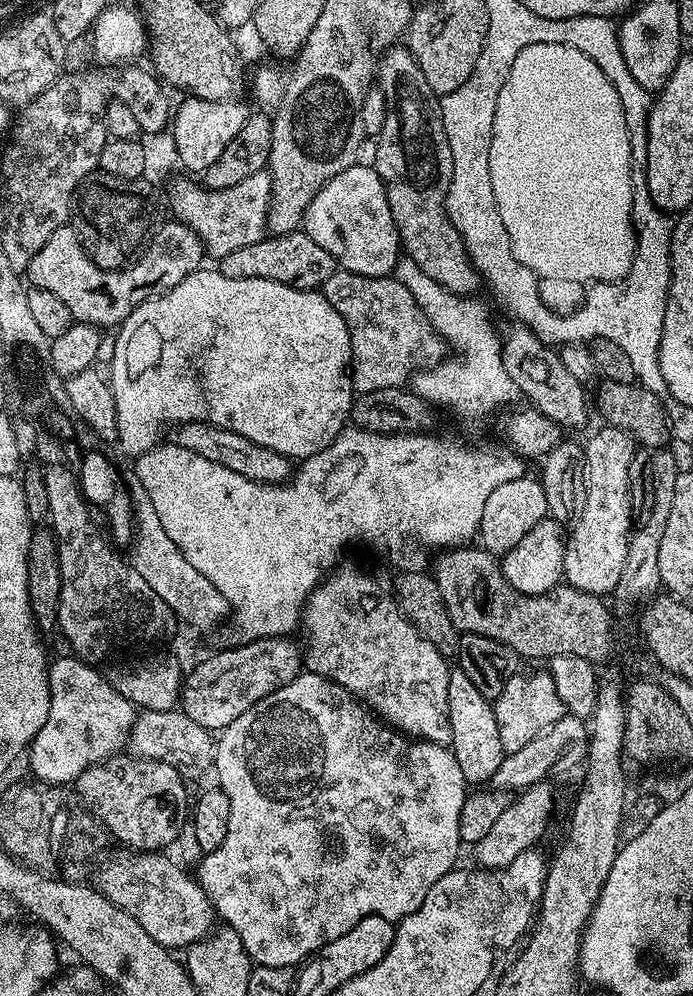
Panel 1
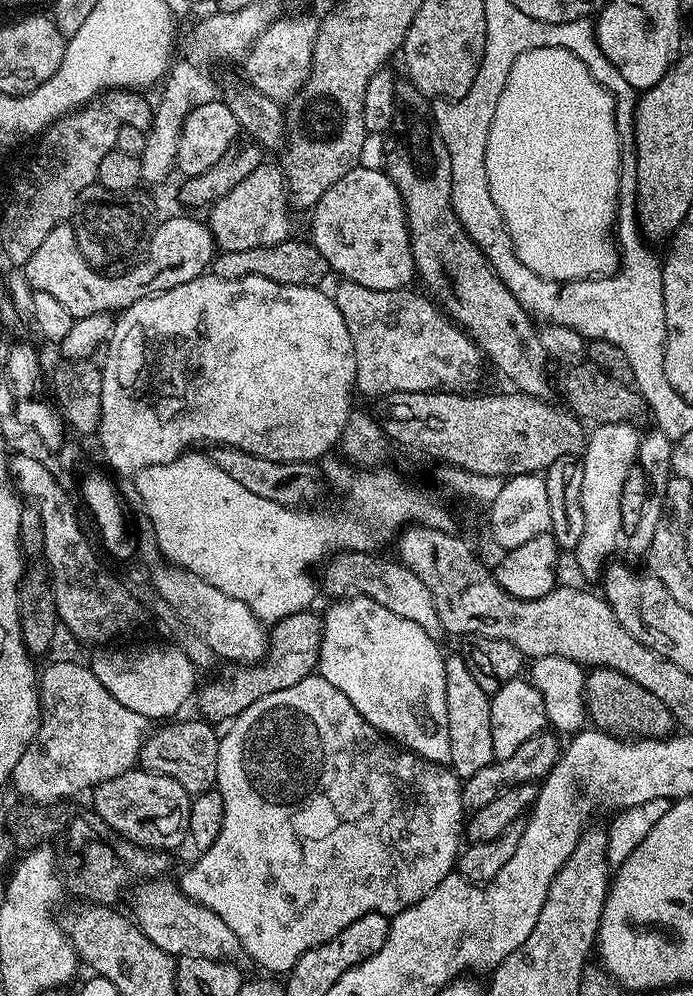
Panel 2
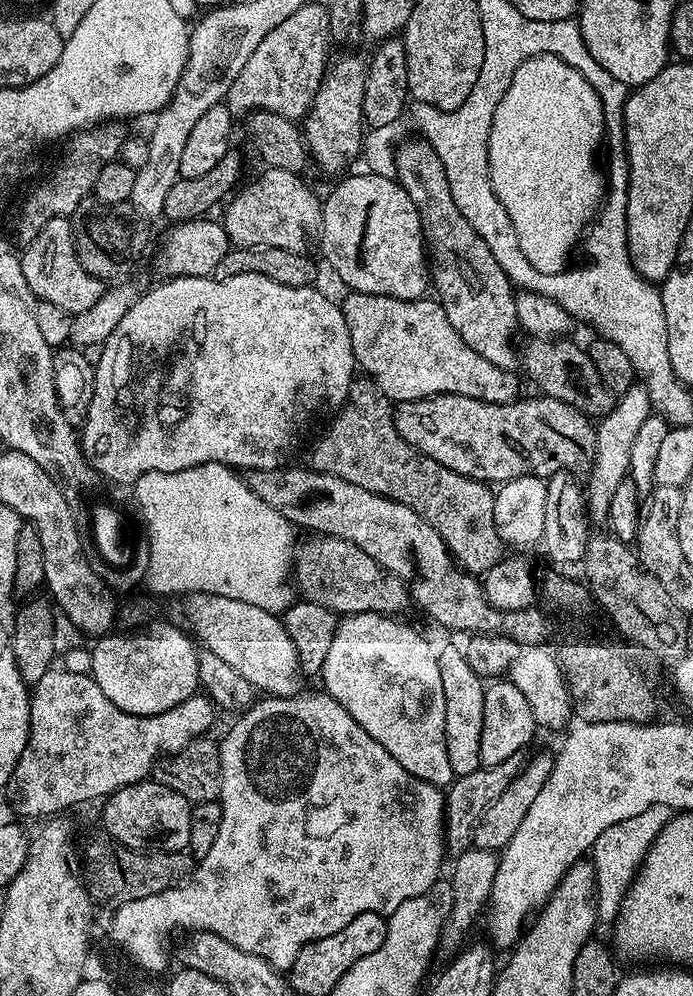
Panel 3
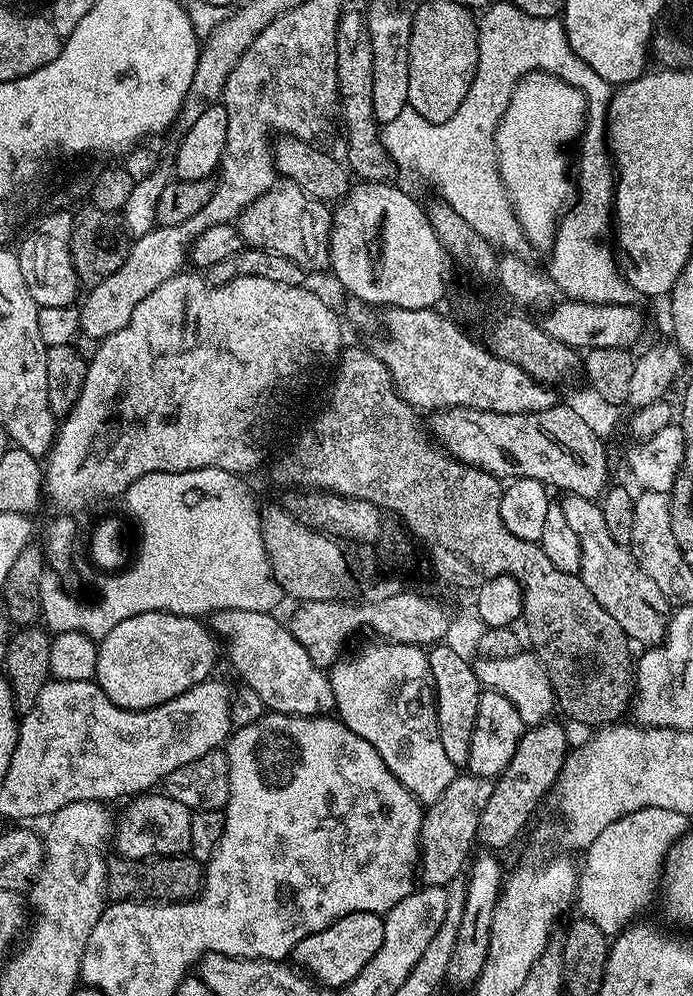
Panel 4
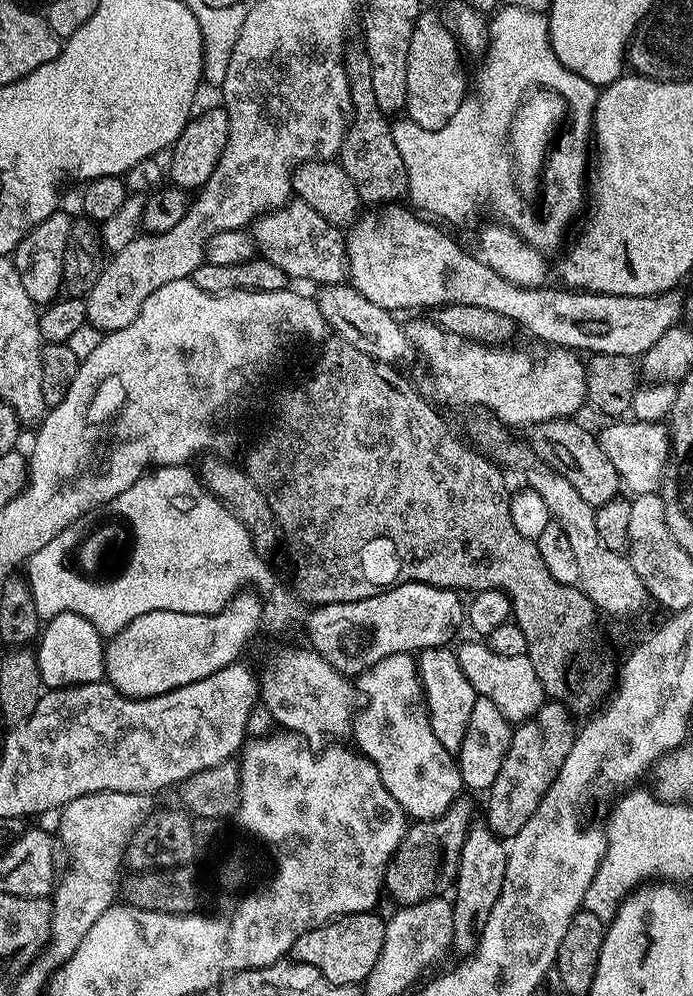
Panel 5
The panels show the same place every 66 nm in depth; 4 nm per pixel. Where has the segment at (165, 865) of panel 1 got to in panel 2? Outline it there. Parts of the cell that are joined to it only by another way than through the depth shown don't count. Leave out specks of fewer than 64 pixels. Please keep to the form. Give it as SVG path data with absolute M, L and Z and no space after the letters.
M160 878L155 882L141 882L131 889L132 912L136 924L144 932L150 942L160 947L166 954L179 958L181 956L197 956L198 958L210 958L211 960L227 960L229 962L239 961L239 956L245 955L244 948L240 945L240 939L218 918L218 914L206 906L197 904L196 901L185 896L175 883L172 884L168 878Z

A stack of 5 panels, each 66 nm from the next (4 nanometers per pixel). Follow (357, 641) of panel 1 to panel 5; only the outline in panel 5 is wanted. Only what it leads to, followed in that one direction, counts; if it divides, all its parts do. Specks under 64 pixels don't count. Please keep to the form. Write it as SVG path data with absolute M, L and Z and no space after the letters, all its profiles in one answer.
M403 652L382 658L382 662L359 676L358 692L362 697L362 710L357 711L354 717L354 737L359 751L371 760L386 788L394 794L402 810L413 821L438 818L461 795L460 766L453 753L448 752L442 742L438 742L430 726L417 657Z

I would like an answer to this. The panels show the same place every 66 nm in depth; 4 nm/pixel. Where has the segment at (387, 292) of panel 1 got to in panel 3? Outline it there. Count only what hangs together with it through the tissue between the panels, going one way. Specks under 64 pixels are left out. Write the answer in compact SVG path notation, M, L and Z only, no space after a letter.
M349 291L347 295L348 297L342 300L342 307L346 326L350 330L350 346L354 350L359 371L376 383L380 395L385 396L388 401L421 400L445 392L466 398L478 398L482 402L511 404L521 395L520 380L515 376L517 373L494 366L494 362L486 362L482 354L470 350L470 346L462 342L458 330L450 326L450 318L446 318L446 310L442 310L439 300L403 300L353 291Z

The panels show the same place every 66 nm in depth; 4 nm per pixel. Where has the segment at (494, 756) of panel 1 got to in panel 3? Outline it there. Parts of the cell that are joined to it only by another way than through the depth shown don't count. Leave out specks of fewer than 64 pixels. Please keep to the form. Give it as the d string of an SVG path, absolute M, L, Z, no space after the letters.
M440 648L438 652L442 674L442 694L446 698L446 758L453 777L474 774L481 768L482 706L485 681L470 667L467 655L456 648Z

